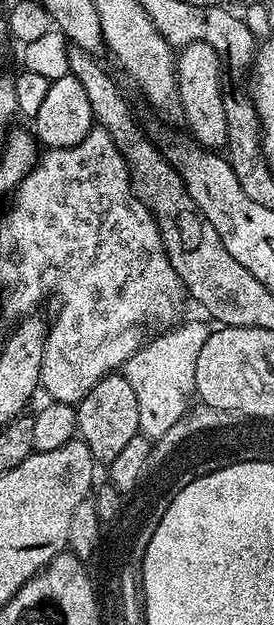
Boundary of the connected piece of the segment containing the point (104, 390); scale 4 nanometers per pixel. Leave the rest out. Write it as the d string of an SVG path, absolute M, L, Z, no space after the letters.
M113 373L105 375L104 378L86 393L86 397L75 404L76 430L79 438L84 440L84 444L90 449L92 458L100 465L111 465L114 457L126 449L126 441L134 441L134 437L140 434L140 422L138 421L138 400L134 398L134 389L130 389L130 381L126 381L123 374Z

